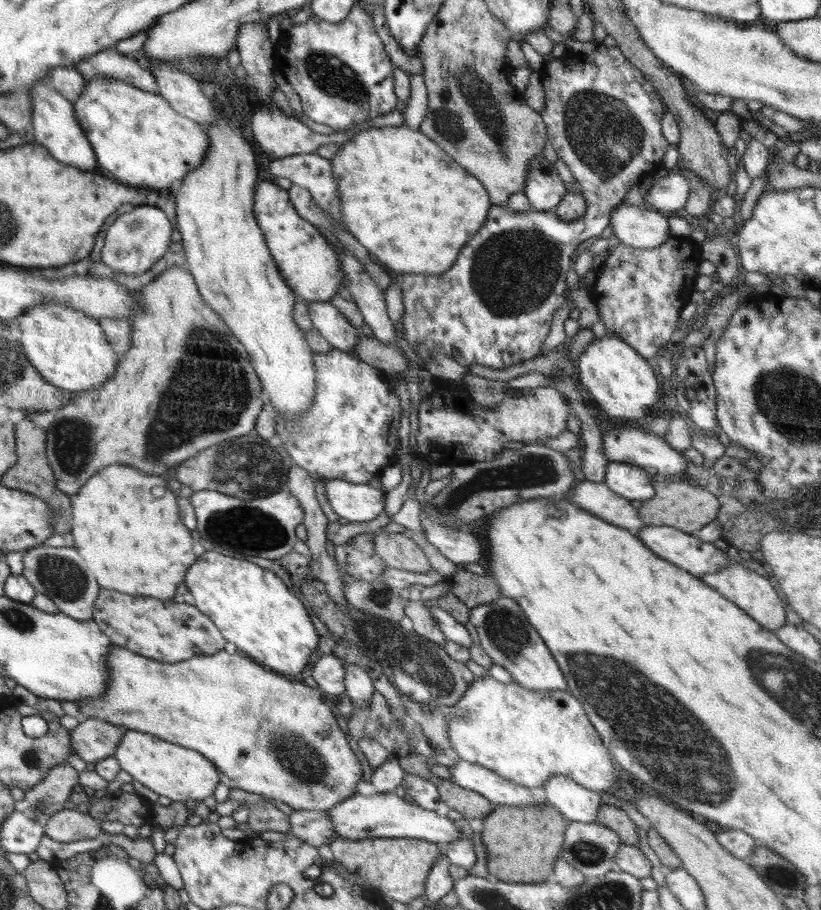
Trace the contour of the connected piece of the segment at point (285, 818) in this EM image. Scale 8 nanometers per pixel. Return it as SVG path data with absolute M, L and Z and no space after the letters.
M263 800L249 803L247 823L253 831L290 832L289 815Z

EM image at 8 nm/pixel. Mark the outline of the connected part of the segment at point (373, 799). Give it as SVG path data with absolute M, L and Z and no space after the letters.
M395 792L376 793L364 796L354 793L350 798L336 804L326 811L334 823L338 837L360 840L373 838L418 838L445 846L462 838L462 832L447 816L440 816L435 811L426 810L416 803L406 800Z

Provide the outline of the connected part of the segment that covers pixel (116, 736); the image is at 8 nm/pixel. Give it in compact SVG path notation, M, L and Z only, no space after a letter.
M98 718L81 719L80 724L71 730L71 750L86 763L98 763L104 758L114 755L116 746L121 742L124 733L126 730L122 726L114 726L114 724L98 720Z

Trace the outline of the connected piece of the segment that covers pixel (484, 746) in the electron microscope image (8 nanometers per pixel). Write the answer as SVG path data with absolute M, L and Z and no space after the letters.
M490 676L473 680L462 698L448 709L448 737L455 757L473 762L501 776L526 786L542 787L552 776L564 776L576 784L599 793L614 793L622 780L614 768L610 752L601 743L599 732L585 715L583 706L568 691L531 692L517 683L503 684Z

